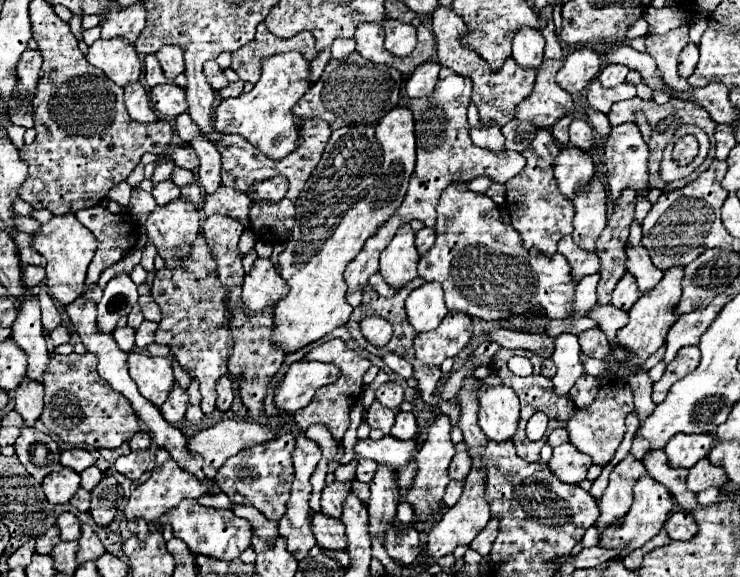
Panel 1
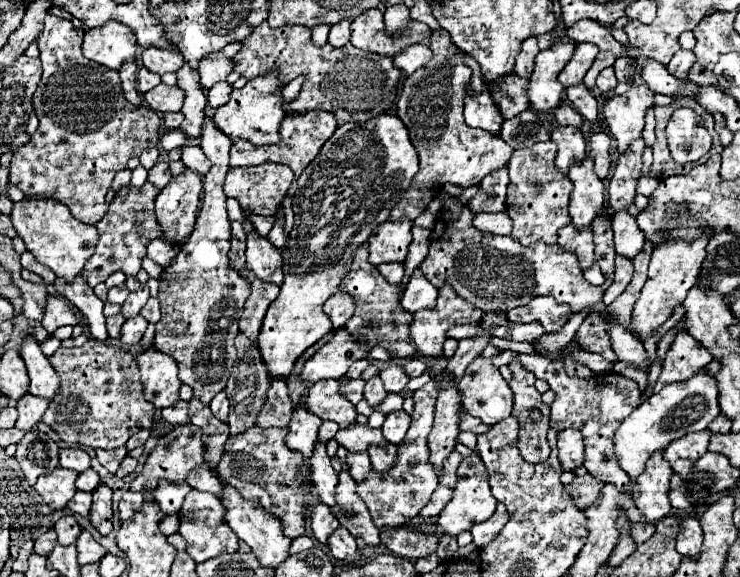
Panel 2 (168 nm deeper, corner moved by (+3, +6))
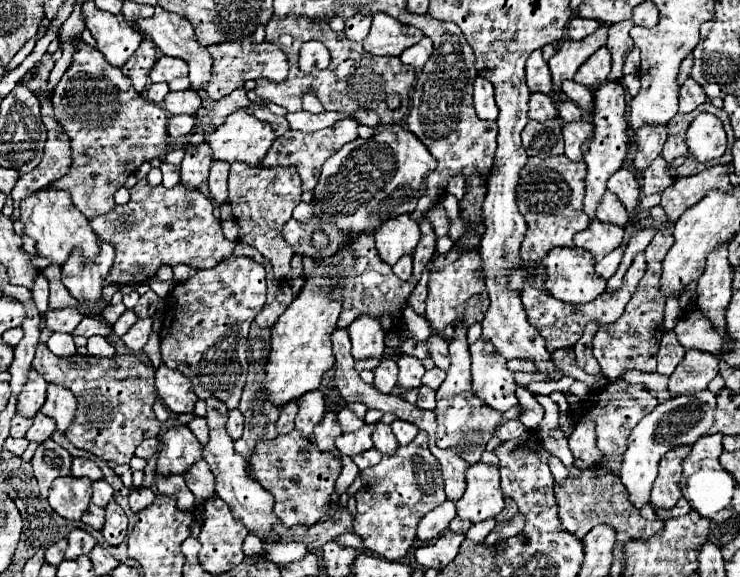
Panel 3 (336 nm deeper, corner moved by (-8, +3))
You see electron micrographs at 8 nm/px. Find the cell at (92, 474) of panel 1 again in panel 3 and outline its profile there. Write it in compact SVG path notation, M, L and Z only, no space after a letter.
M100 479L92 485L92 503L96 503L98 507L106 507L112 501L112 487Z

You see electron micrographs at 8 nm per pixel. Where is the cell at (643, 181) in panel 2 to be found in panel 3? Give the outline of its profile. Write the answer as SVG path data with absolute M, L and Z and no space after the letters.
M656 157L652 161L652 165L642 171L642 193L644 195L662 193L672 183L674 183L674 179L668 171L668 163L662 157Z

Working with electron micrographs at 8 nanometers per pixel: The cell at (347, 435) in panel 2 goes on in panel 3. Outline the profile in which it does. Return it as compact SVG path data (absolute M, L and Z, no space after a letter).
M362 425L358 431L336 437L334 445L342 455L348 455L348 457L364 453L364 451L372 449L372 429L374 429L374 425Z

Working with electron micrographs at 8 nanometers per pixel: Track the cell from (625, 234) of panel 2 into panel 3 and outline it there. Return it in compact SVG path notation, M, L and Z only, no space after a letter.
M612 191L604 193L604 199L596 209L596 219L610 221L616 225L628 225L628 213L626 213L624 205L620 205L620 199Z

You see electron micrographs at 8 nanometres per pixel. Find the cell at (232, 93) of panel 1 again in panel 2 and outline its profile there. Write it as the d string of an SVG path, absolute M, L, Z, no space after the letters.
M219 82L219 84L215 84L215 86L207 92L207 102L209 102L213 108L219 108L219 106L223 106L223 104L229 100L231 90L233 90L231 84Z

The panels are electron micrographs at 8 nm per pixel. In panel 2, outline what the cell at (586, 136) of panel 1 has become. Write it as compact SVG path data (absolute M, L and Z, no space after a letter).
M593 132L589 134L589 156L595 162L595 172L597 176L601 176L603 180L609 178L609 146L611 146L611 138L605 132Z

